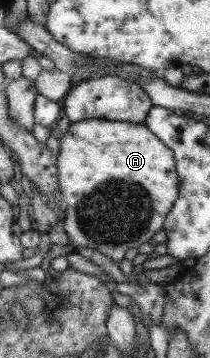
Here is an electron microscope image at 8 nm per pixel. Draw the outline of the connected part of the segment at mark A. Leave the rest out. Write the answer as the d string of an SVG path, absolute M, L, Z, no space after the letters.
M90 119L88 121L78 121L70 123L65 131L62 131L59 138L58 160L57 160L57 184L60 190L61 200L65 204L66 211L64 214L63 227L69 239L66 247L58 247L50 249L52 256L65 256L70 252L74 252L75 248L90 248L97 250L100 254L104 254L110 260L120 263L124 258L124 253L131 248L138 248L144 243L148 243L162 229L163 220L166 214L171 210L175 202L179 190L180 180L175 172L175 162L172 158L172 151L166 148L158 139L157 135L150 131L143 124L122 122L122 121L104 121L102 119Z

